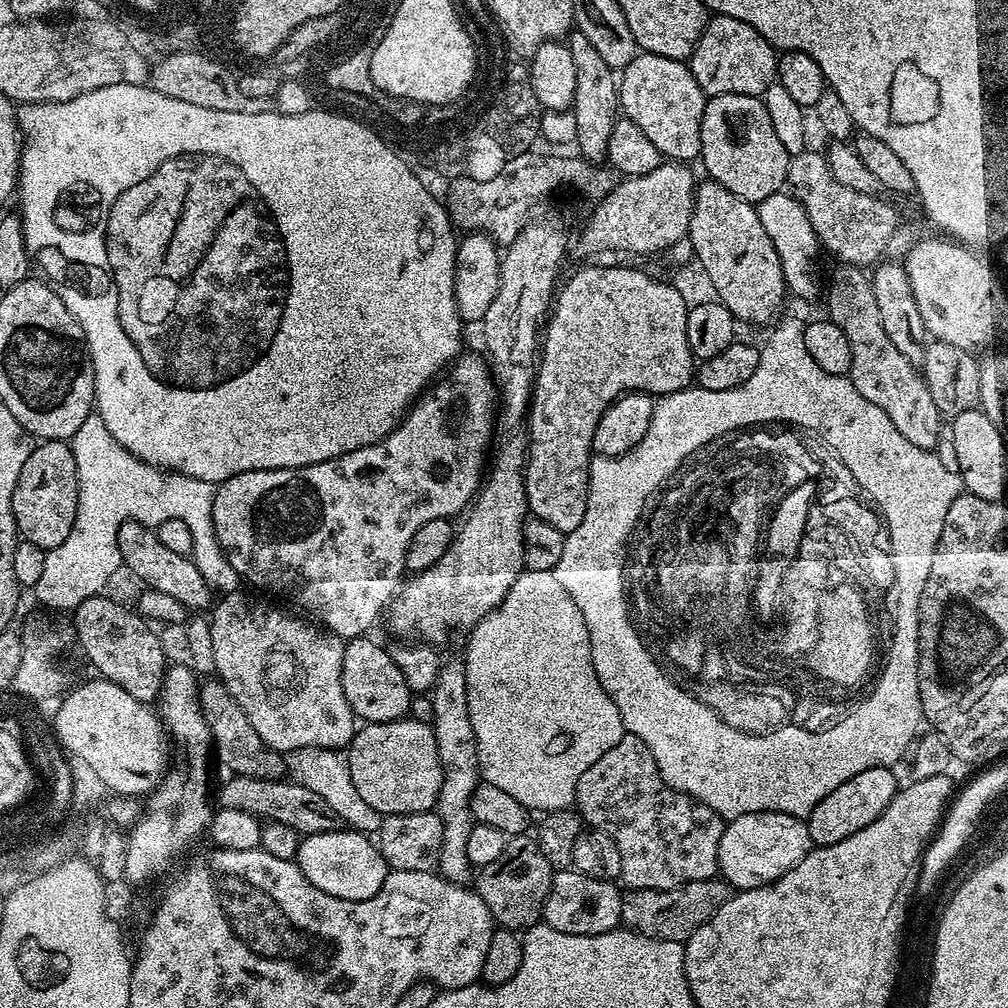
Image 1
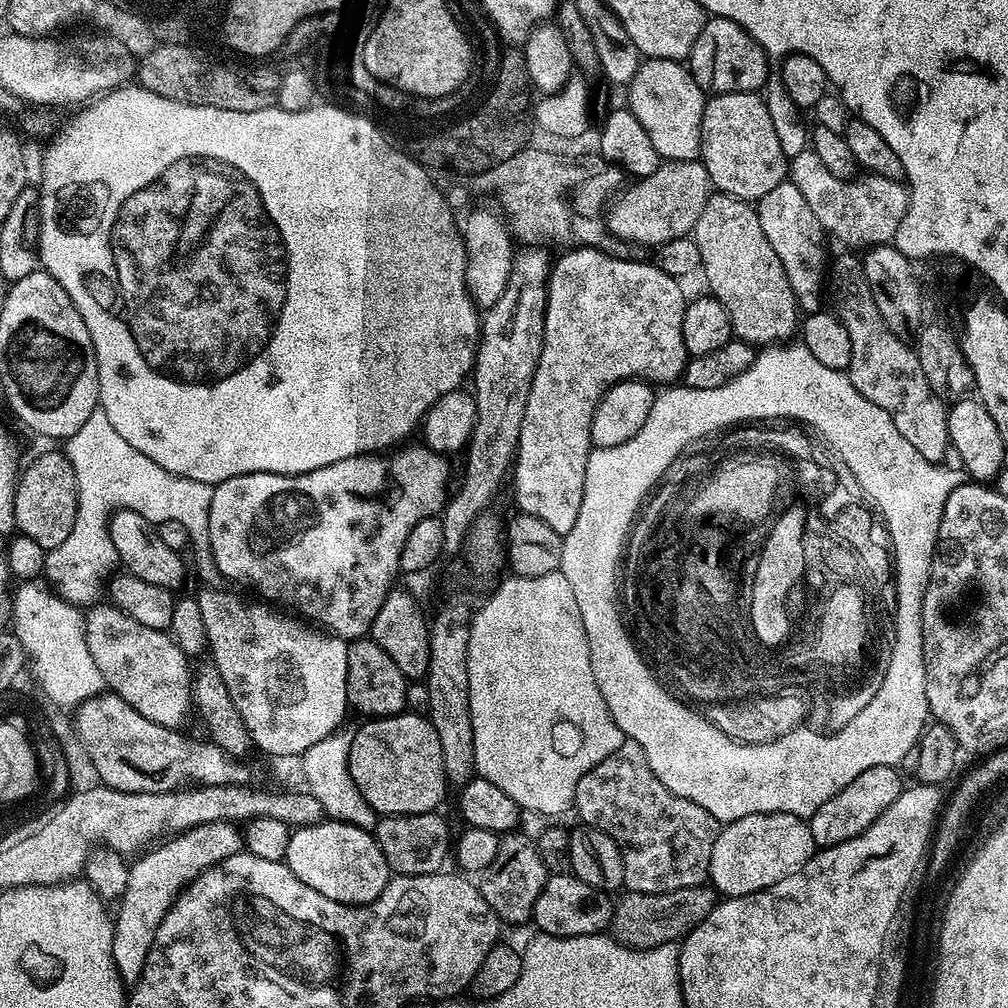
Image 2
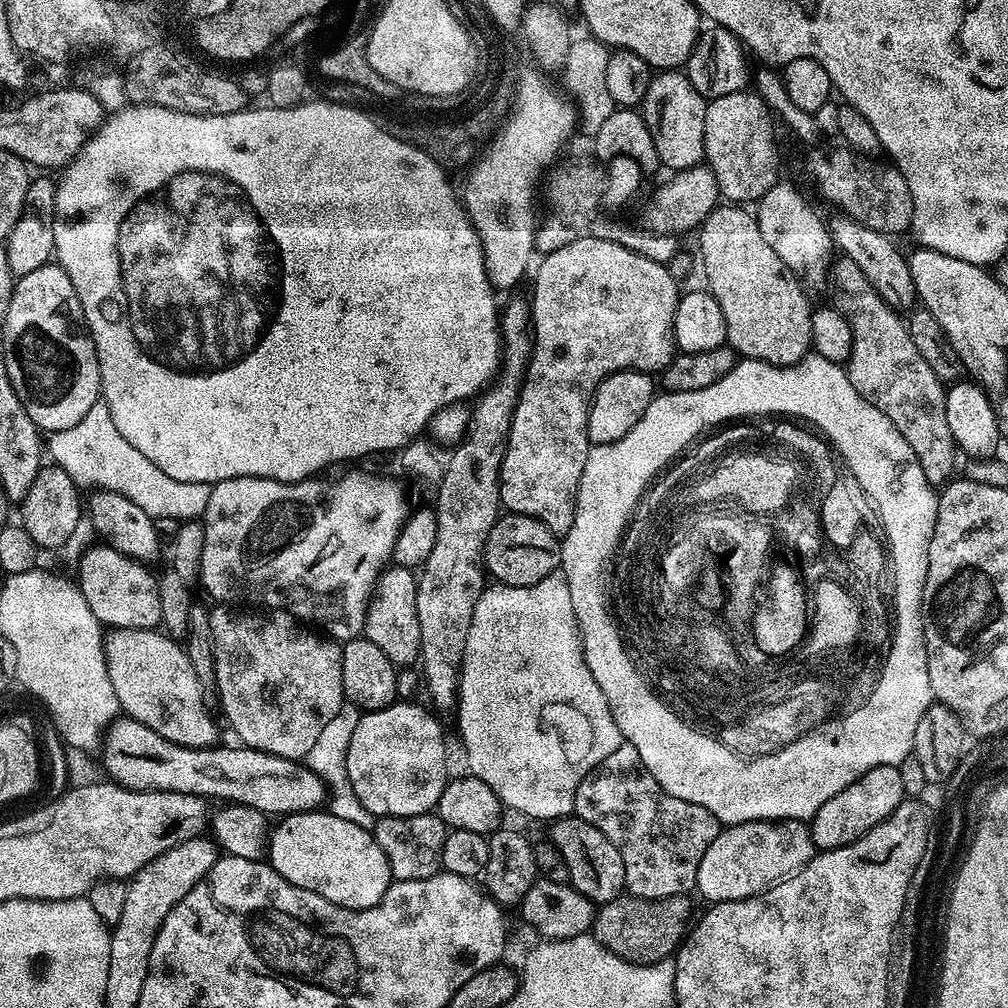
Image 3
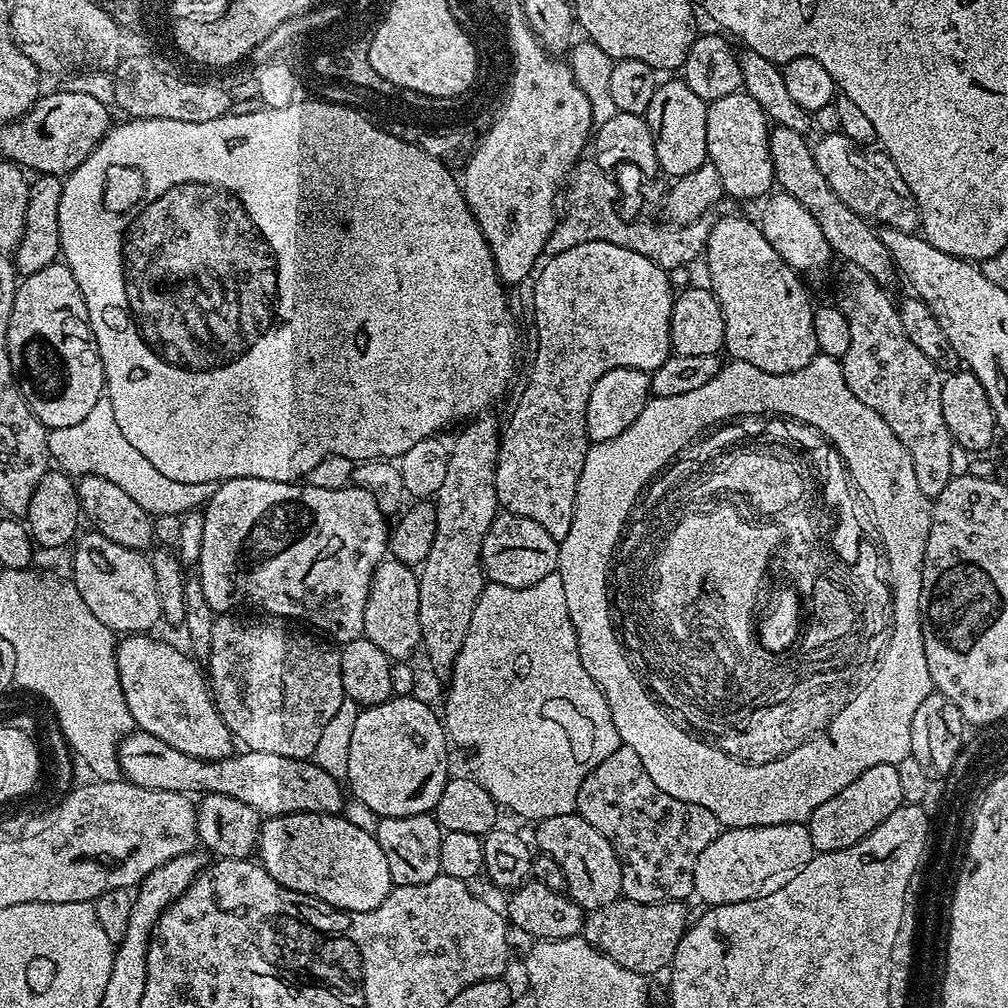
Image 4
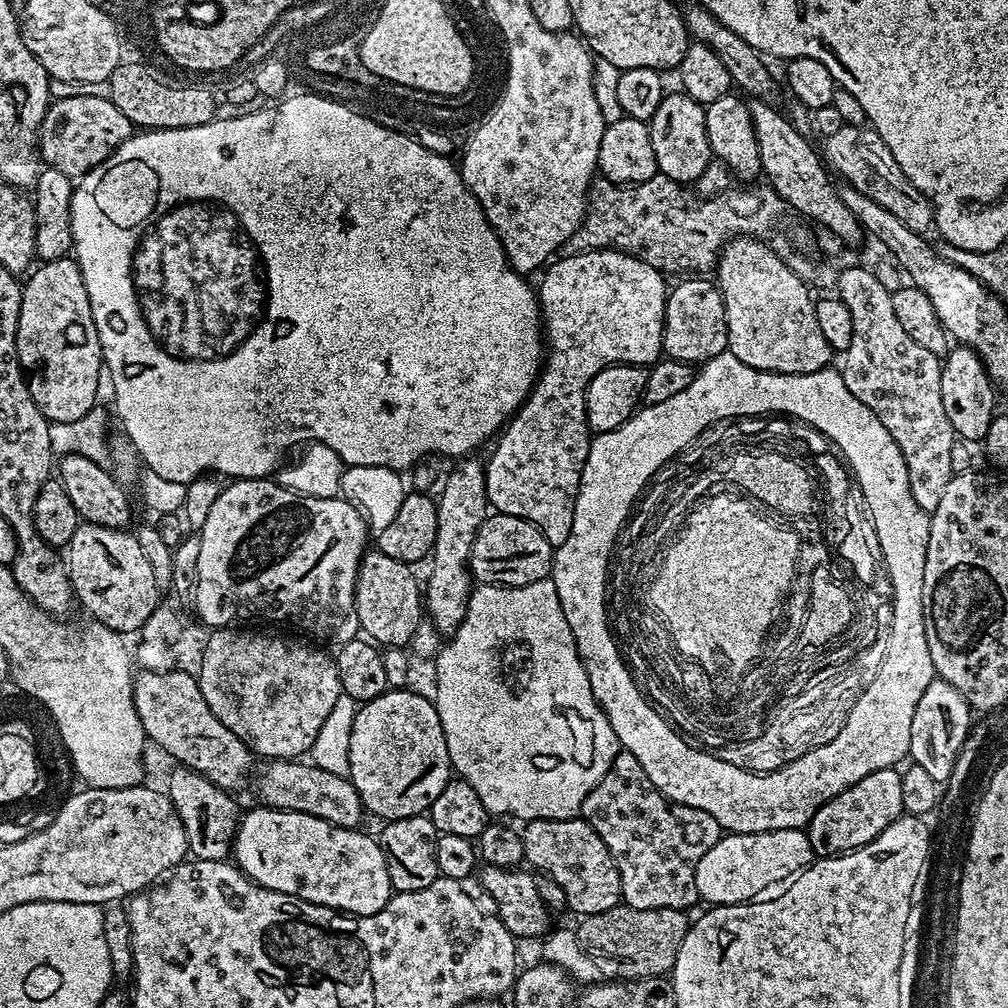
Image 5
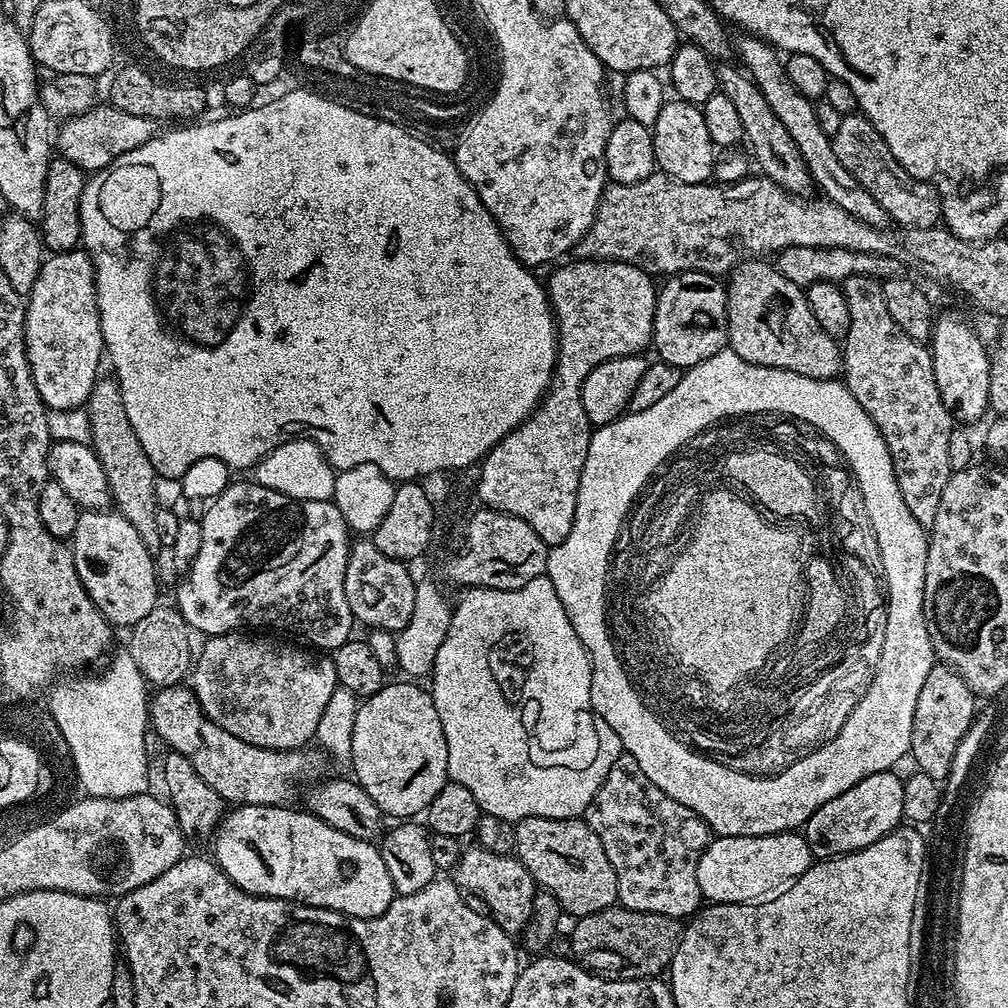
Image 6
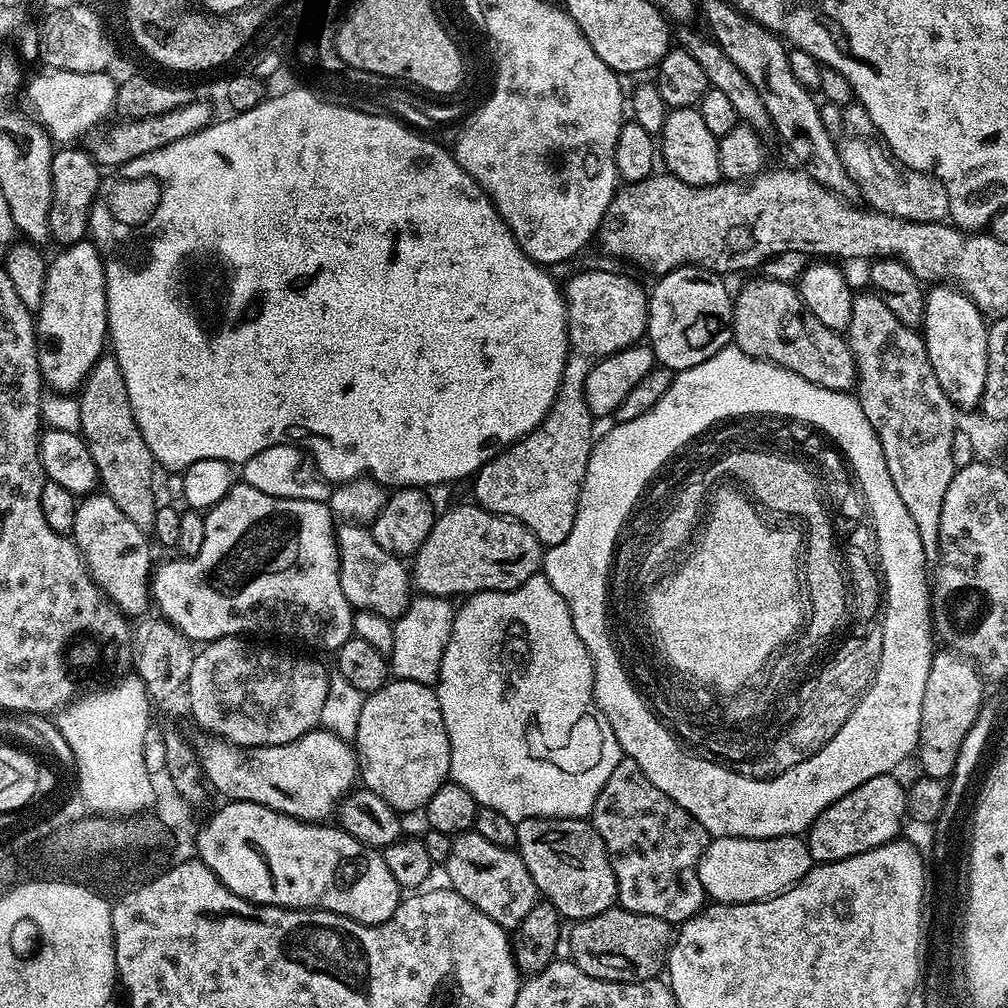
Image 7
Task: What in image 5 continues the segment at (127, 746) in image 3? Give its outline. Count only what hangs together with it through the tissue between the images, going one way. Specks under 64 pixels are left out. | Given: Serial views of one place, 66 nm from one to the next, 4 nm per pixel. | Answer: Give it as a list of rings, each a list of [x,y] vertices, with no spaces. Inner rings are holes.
[[[273,760],[256,776],[256,796],[261,805],[279,808],[289,812],[301,812],[322,818],[331,824],[343,828],[359,829],[366,815],[362,798],[358,798],[358,790],[354,790],[347,776],[330,774],[330,770],[322,770],[313,763],[295,760]]]

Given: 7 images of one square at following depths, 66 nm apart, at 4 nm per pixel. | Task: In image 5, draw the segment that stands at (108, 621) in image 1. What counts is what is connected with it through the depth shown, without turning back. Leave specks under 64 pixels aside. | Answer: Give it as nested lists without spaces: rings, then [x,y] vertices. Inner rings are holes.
[[[140,670],[135,673],[132,681],[132,693],[145,737],[151,743],[153,740],[166,755],[173,756],[177,765],[194,769],[199,776],[205,776],[210,783],[225,790],[237,790],[236,788],[243,786],[244,779],[248,776],[248,767],[254,761],[254,753],[240,741],[238,734],[226,730],[226,726],[222,726],[222,722],[214,718],[214,710],[210,710],[210,706],[206,706],[206,698],[202,698],[197,677],[188,672]]]

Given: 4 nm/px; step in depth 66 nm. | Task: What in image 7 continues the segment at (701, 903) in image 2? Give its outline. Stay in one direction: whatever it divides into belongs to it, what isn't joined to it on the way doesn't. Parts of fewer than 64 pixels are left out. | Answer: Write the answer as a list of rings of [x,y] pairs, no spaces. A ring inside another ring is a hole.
[[[613,906],[602,910],[602,914],[594,914],[594,918],[586,918],[585,920],[577,920],[571,925],[572,933],[567,933],[566,936],[566,948],[568,948],[572,953],[570,953],[570,959],[573,964],[576,964],[585,972],[590,974],[594,978],[599,980],[615,980],[622,984],[633,984],[635,980],[650,980],[656,977],[659,977],[661,973],[665,971],[666,961],[668,959],[668,950],[674,939],[674,928],[673,925],[667,924],[662,918],[654,918],[653,916],[647,916],[646,914],[638,914],[637,912],[631,912],[625,908],[619,906]]]

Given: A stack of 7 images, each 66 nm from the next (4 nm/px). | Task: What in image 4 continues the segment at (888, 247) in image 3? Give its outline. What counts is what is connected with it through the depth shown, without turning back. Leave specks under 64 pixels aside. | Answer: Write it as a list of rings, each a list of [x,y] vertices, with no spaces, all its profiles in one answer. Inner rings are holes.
[[[779,126],[769,131],[770,158],[776,184],[796,198],[814,216],[837,257],[844,256],[840,258],[847,263],[862,266],[862,270],[866,270],[866,274],[870,274],[870,278],[880,284],[891,285],[894,261],[892,253],[882,244],[879,231],[864,217],[854,214],[854,210],[850,210],[850,206],[846,206],[846,202],[842,202],[842,198],[838,198],[834,190],[830,190],[830,184],[826,182],[826,178],[822,178],[822,172],[818,170],[818,162],[814,162],[812,144],[804,140],[807,139],[803,132],[786,130]]]

